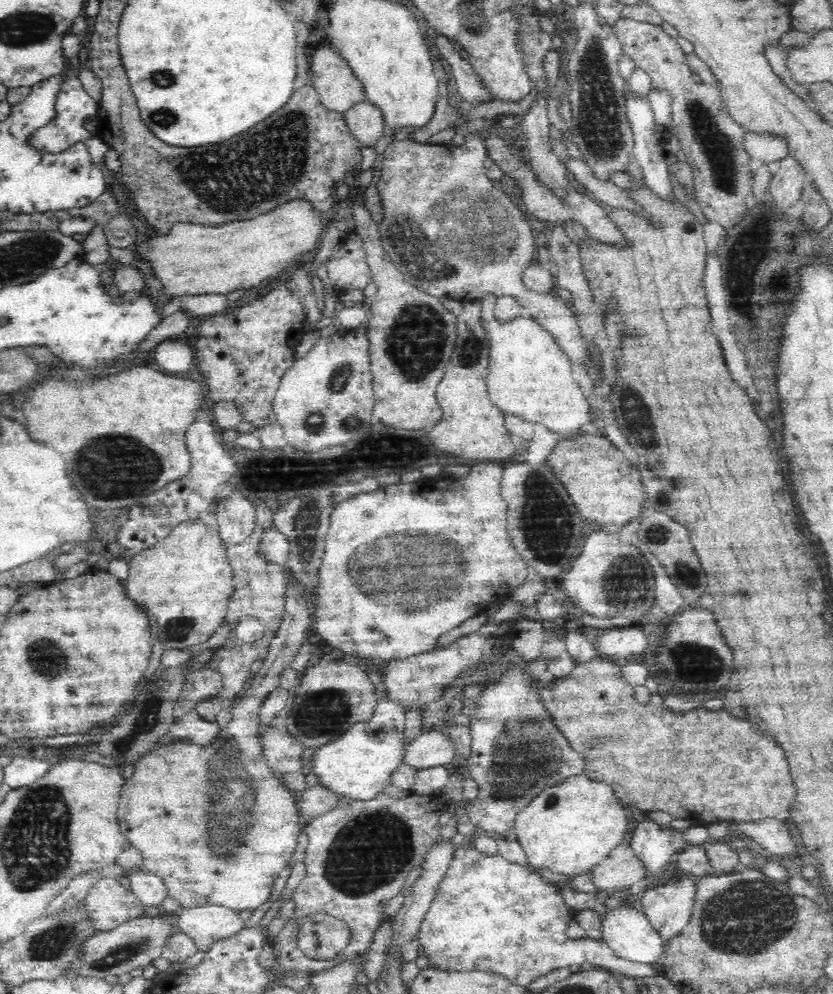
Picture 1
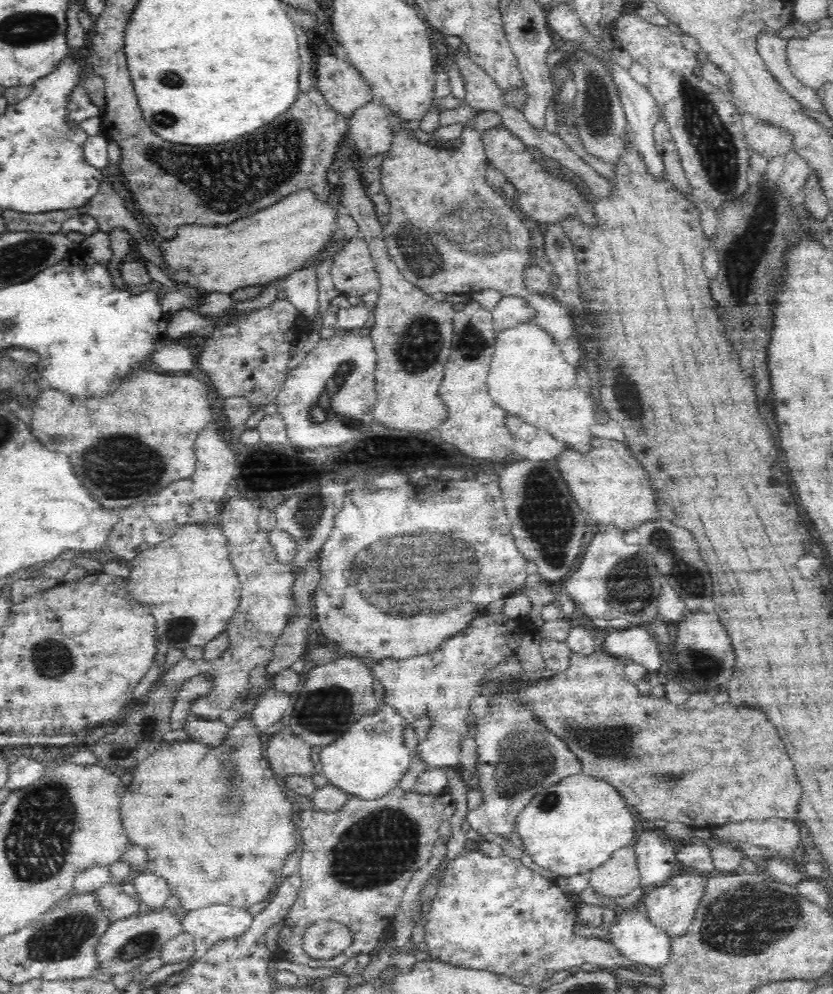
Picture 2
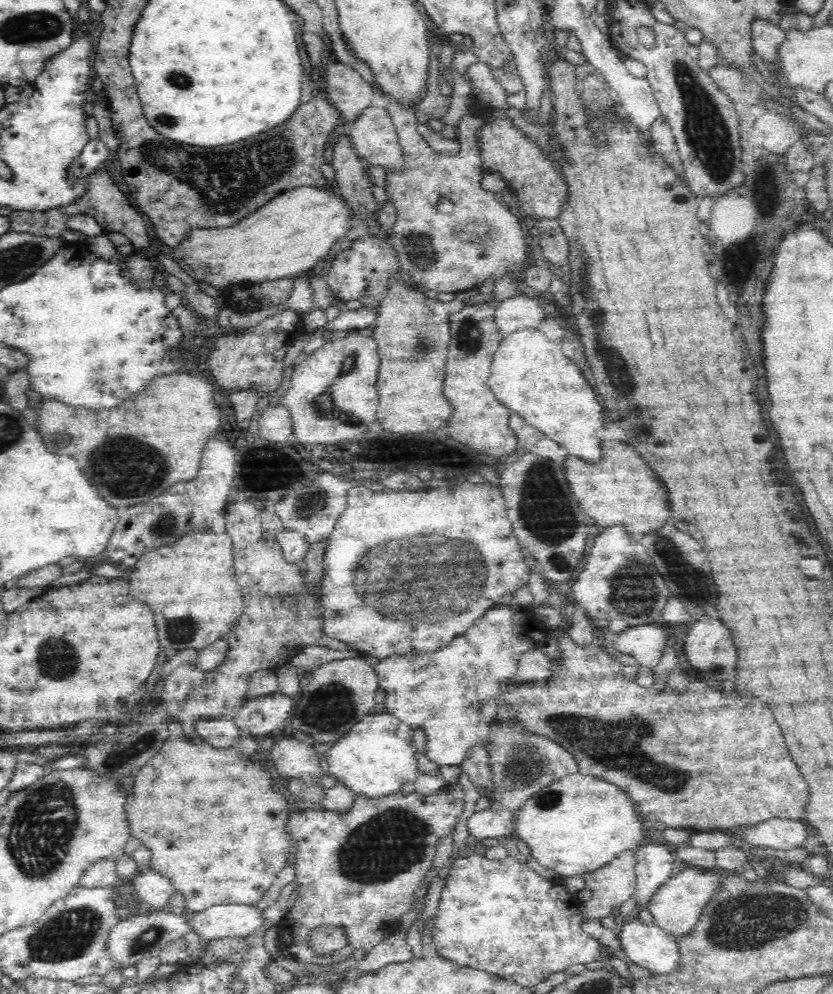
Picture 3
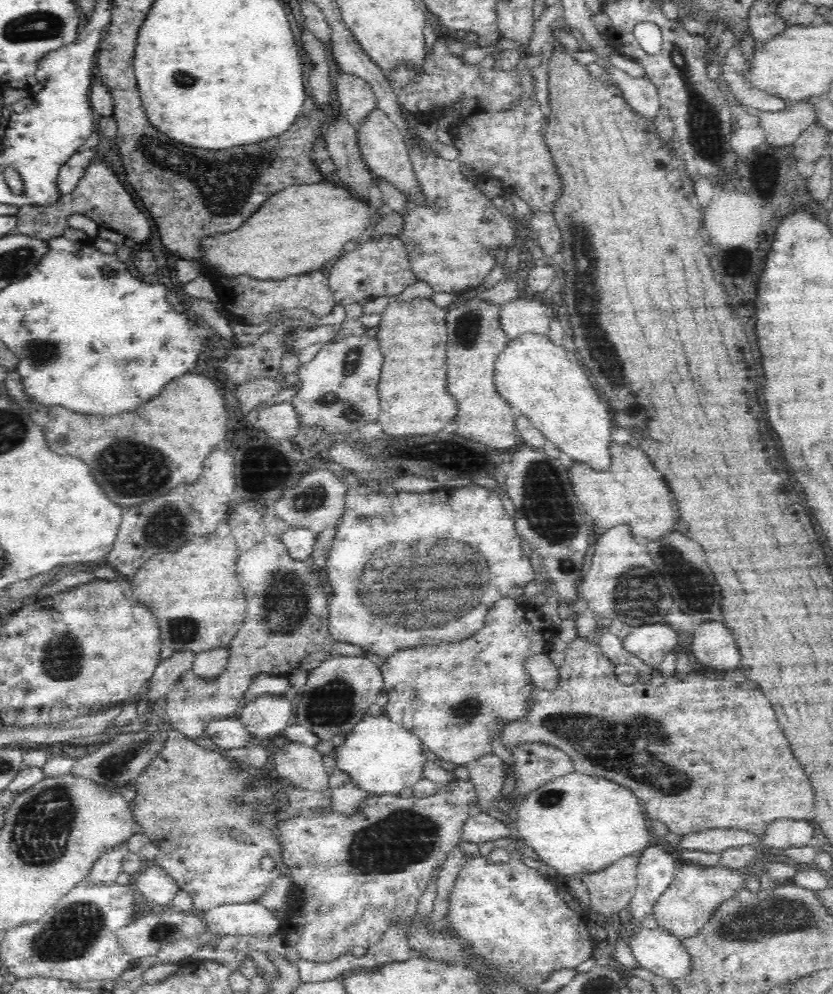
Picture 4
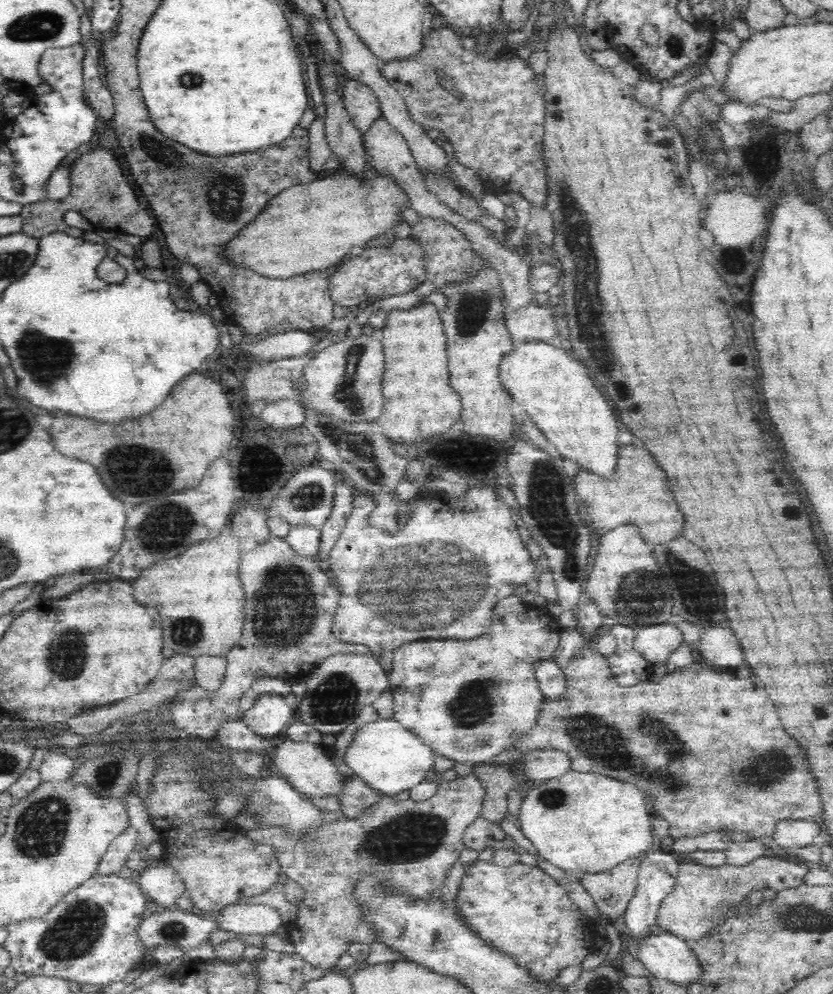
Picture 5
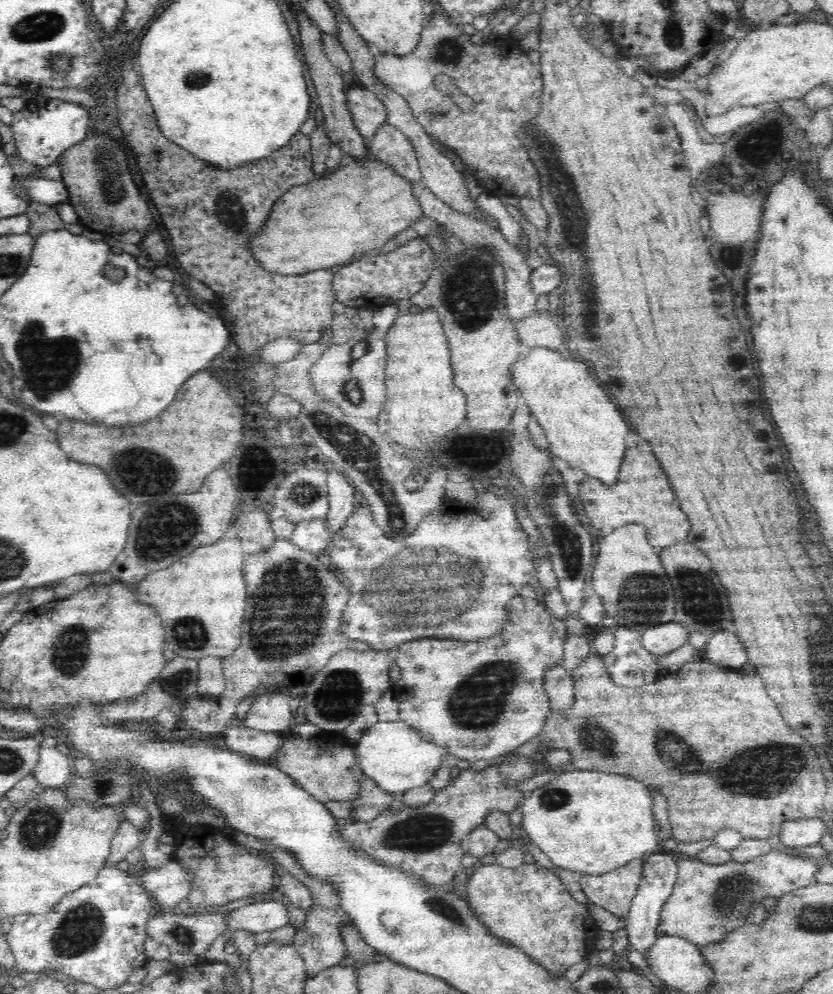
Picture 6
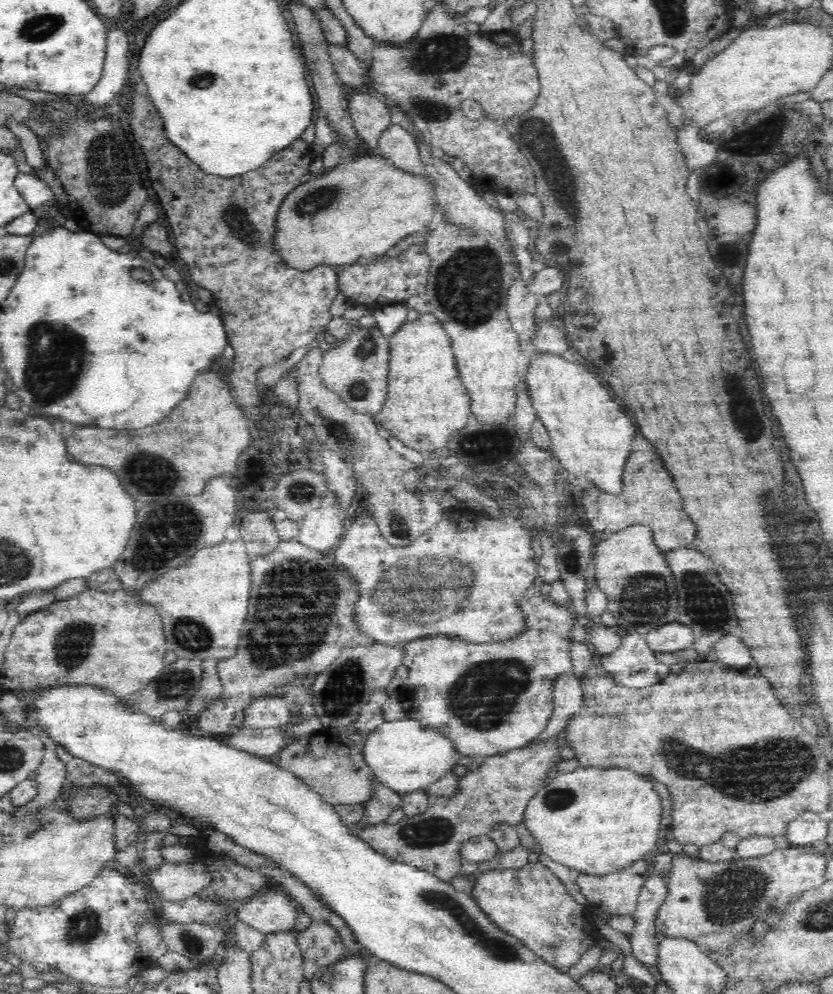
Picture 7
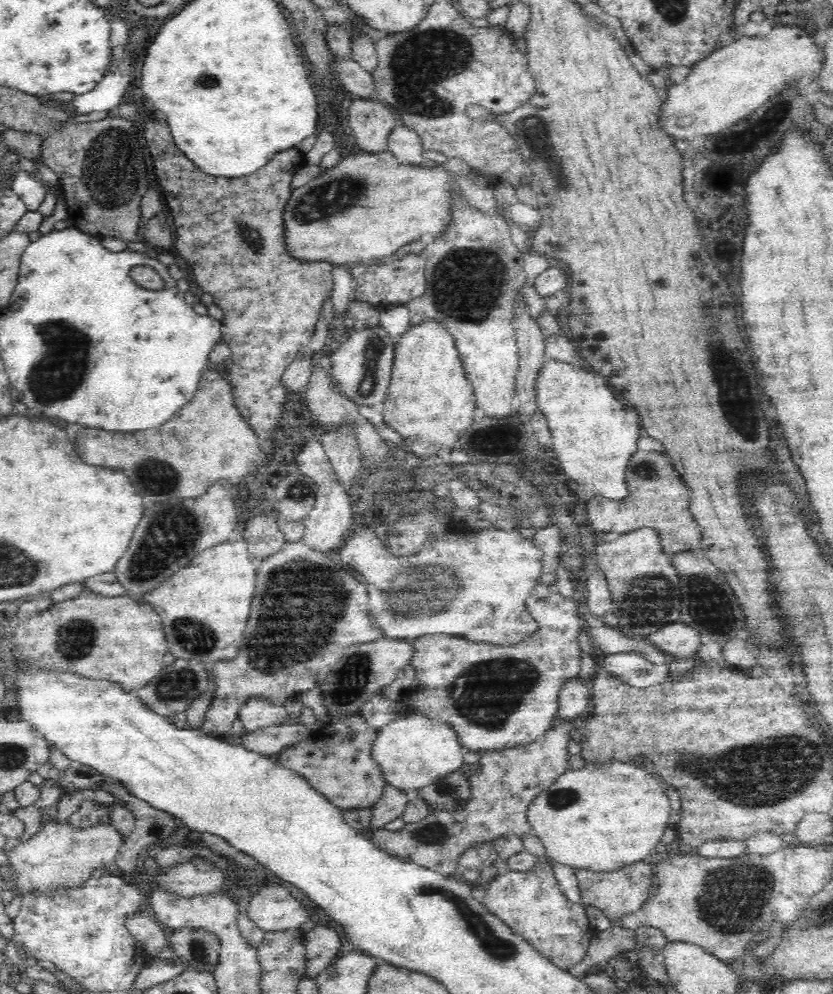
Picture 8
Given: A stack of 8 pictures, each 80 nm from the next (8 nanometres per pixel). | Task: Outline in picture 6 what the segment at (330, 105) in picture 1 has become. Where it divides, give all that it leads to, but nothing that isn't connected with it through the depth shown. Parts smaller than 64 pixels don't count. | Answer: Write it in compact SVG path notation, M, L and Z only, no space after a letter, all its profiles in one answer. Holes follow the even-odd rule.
M354 86L348 92L348 108L360 134L370 140L375 130L385 123L386 109L379 96L371 90Z

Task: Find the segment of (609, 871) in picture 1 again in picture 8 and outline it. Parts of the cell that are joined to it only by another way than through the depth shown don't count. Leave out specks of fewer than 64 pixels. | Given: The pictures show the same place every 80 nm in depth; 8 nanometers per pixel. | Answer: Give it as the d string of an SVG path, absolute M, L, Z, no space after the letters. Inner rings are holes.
M638 861L615 870L602 873L584 869L575 869L582 893L581 903L587 907L596 907L604 913L610 922L620 922L624 916L637 912L647 900L650 883L655 878L654 866L647 861Z

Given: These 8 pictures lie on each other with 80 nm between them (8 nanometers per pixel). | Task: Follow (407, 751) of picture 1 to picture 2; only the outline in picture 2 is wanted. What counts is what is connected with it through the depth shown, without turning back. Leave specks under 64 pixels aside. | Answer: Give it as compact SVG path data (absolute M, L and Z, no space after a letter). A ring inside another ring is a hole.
M486 613L474 618L462 632L441 642L435 651L402 660L386 658L373 666L382 702L397 708L398 714L409 723L422 715L432 716L429 733L417 748L418 760L428 769L458 767L461 740L467 735L466 718L472 714L470 702L480 695L484 675L516 655L521 636L531 631L528 626L530 622L524 616L512 619L501 613Z

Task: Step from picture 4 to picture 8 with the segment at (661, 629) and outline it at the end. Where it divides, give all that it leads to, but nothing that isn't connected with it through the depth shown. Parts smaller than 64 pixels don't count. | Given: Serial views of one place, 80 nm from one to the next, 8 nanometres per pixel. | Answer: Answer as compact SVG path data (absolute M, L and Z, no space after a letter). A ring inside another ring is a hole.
M682 622L667 624L648 636L650 643L672 658L684 658L697 654L701 644L698 632Z

